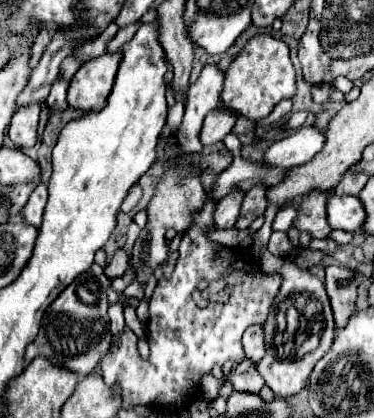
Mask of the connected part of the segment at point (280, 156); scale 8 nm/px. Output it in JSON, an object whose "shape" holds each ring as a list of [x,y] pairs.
{"shape":[[[301,126],[293,134],[273,142],[265,152],[265,162],[279,168],[293,168],[309,162],[325,146],[325,134],[317,126]]]}

